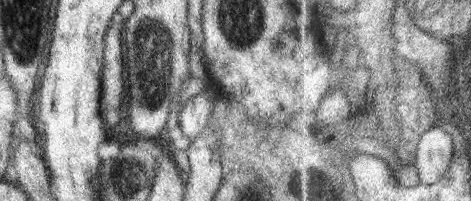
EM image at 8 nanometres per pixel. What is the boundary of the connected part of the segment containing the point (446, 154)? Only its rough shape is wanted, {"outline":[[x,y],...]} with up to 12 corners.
{"outline":[[442,123],[423,134],[415,165],[422,182],[451,171],[454,136]]}

